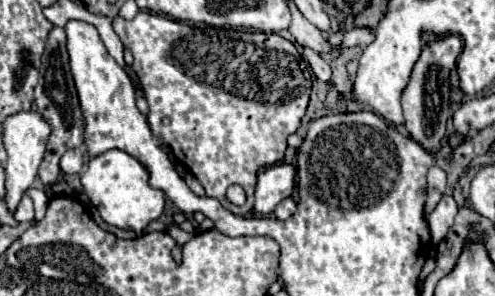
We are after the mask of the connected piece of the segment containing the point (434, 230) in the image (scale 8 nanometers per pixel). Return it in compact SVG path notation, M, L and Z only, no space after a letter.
M444 196L444 198L440 200L440 204L434 208L434 212L426 216L426 222L428 222L428 228L430 228L430 236L432 236L432 244L434 244L434 246L436 246L436 244L446 236L446 232L450 230L456 212L458 212L458 206L456 206L454 198L452 198L452 196Z

